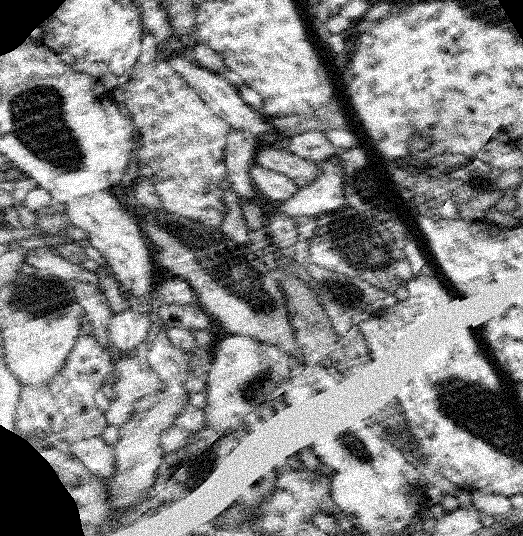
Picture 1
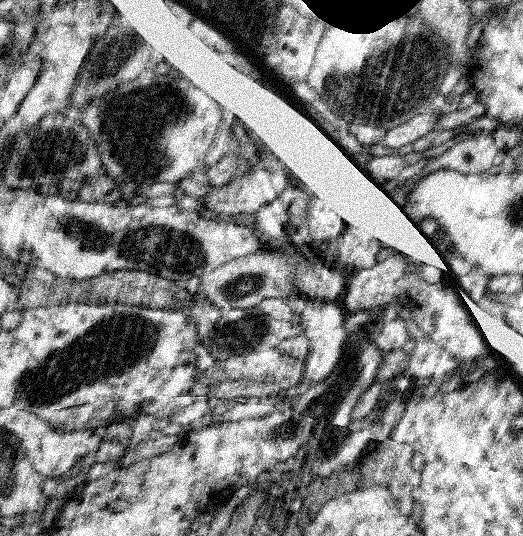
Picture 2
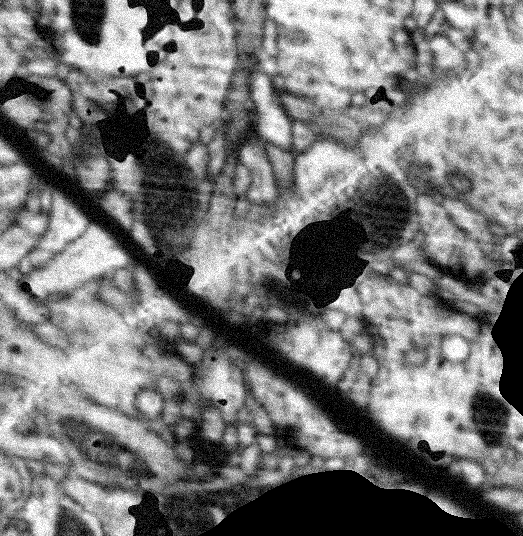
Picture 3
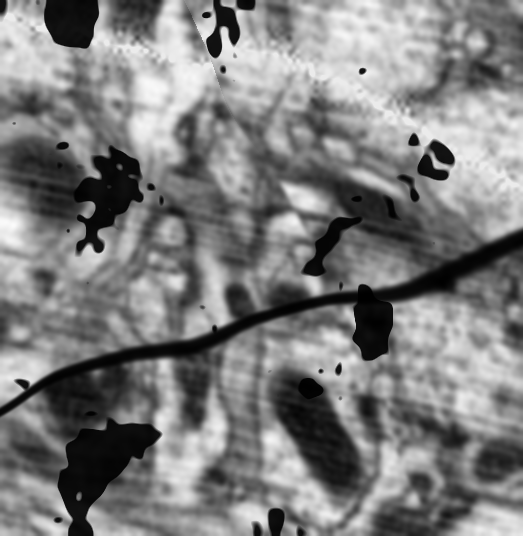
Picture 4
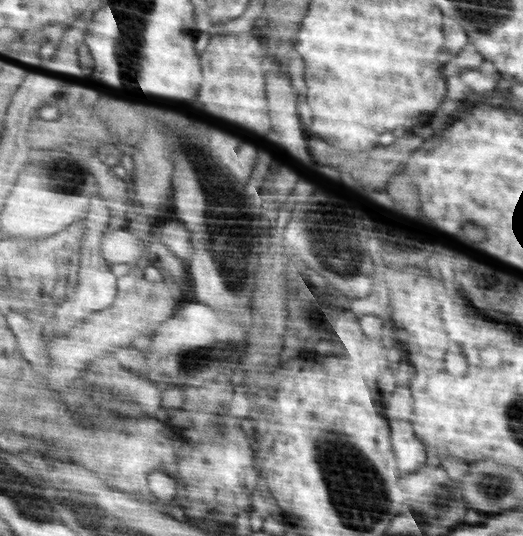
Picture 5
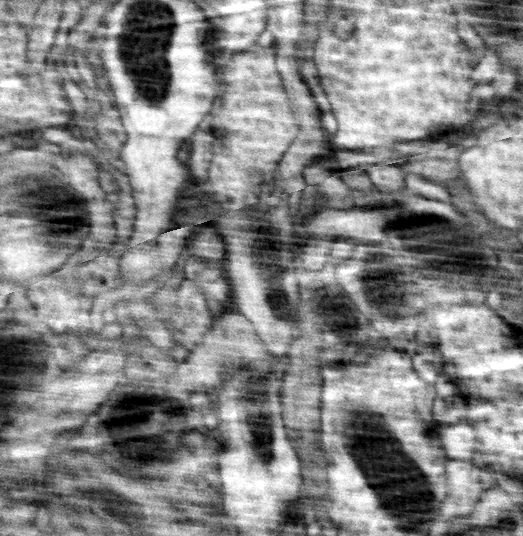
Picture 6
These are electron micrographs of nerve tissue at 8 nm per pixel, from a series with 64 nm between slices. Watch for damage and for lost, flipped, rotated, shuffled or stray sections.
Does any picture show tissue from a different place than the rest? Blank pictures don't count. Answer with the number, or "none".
none

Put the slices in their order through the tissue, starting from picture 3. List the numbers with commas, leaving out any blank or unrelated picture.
3, 5, 1, 6, 4, 2

